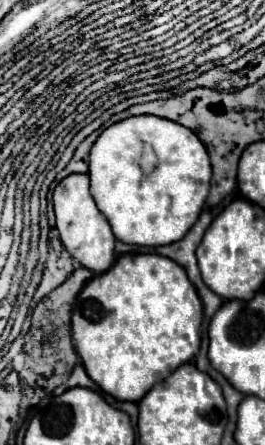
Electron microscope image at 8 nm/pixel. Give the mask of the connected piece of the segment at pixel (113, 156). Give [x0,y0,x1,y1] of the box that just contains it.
[90,117,210,247]

